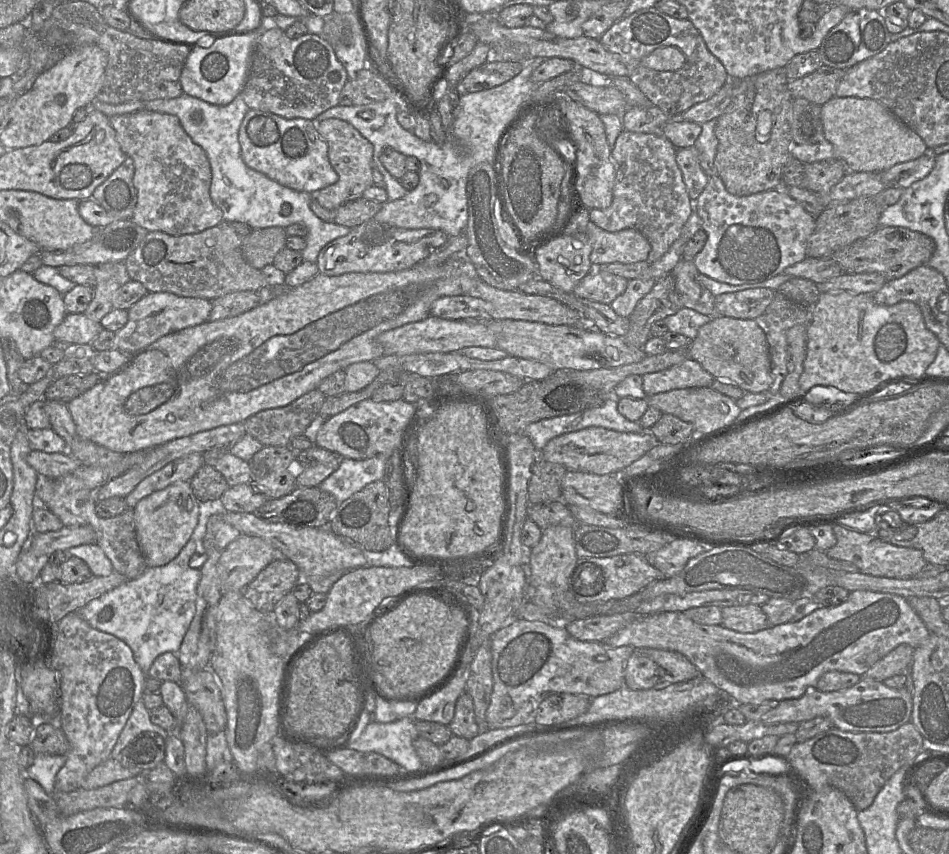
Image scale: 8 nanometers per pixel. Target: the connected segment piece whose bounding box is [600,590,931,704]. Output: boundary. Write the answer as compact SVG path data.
M857 590L851 592L848 599L836 607L820 607L797 622L788 622L785 624L768 627L762 631L758 631L755 633L740 633L734 630L727 629L722 625L699 624L688 618L684 614L684 612L666 611L637 618L627 626L617 631L606 641L600 642L605 642L612 647L631 646L633 648L656 648L681 653L697 667L702 676L710 680L713 684L717 686L718 689L720 689L721 692L726 693L736 702L746 704L761 704L763 702L769 701L781 701L786 699L799 698L806 692L812 689L816 689L815 687L818 679L821 677L821 675L828 671L849 672L857 675L863 675L872 665L874 665L878 660L885 657L897 646L901 644L907 644L915 649L919 645L921 645L930 636L930 634L931 633L925 626L922 619L910 606L908 600L905 597L890 593Z

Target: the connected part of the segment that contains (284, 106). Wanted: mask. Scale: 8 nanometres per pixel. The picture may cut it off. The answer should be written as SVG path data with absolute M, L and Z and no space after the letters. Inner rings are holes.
M278 27L262 30L251 54L249 71L241 92L253 110L270 112L286 119L314 120L339 105L347 71L338 60L333 46L321 36L305 34L290 39Z

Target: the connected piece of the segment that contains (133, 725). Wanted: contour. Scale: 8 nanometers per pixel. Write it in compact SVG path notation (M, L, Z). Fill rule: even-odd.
M145 681L141 699L136 703L133 711L128 718L123 730L121 731L118 740L111 752L110 758L116 759L121 751L139 734L144 732L156 733L164 740L168 738L169 732L163 728L153 724L150 720L150 711L145 707L143 697L145 695Z

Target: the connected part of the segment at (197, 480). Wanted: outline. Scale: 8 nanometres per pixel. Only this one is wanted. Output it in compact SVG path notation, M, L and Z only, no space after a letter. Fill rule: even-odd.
M204 464L189 481L200 502L218 502L228 489L224 476L212 465Z

